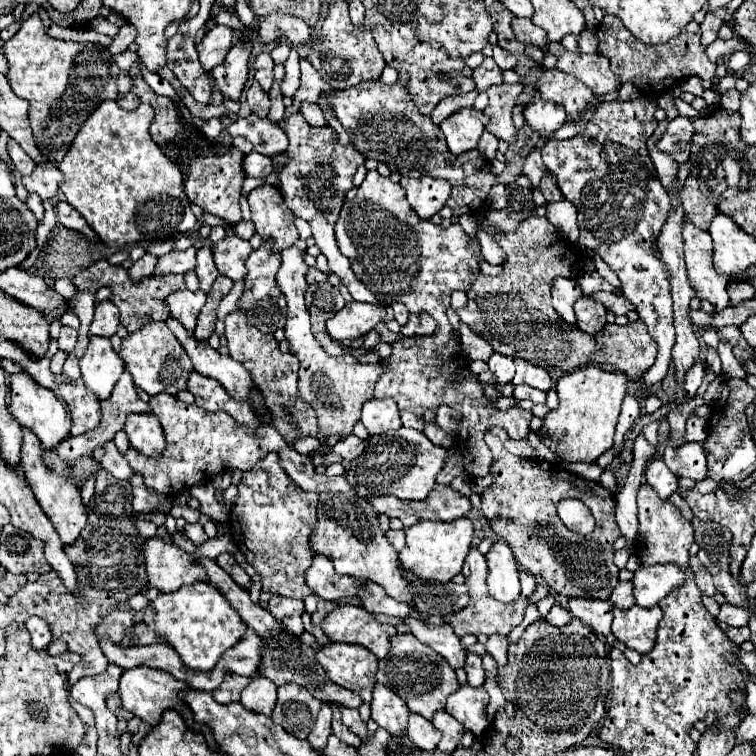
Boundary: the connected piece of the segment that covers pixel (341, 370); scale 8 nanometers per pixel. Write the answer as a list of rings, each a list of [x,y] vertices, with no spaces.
[[[288,247],[282,251],[282,265],[276,275],[276,283],[282,289],[286,301],[288,301],[288,319],[284,327],[284,335],[290,343],[290,351],[300,359],[300,395],[310,407],[314,407],[320,423],[320,431],[330,437],[334,433],[348,437],[352,433],[354,423],[360,419],[360,407],[372,399],[374,383],[386,369],[386,361],[380,361],[376,365],[360,365],[352,355],[342,357],[330,357],[318,341],[312,337],[310,331],[310,315],[304,305],[304,293],[306,293],[306,273],[308,265],[304,263],[304,251],[298,247]]]

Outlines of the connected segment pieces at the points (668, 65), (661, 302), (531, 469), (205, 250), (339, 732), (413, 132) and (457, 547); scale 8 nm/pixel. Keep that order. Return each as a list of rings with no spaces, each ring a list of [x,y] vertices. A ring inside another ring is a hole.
[[[606,15],[602,19],[596,35],[600,39],[598,51],[600,51],[600,55],[610,59],[610,69],[622,79],[622,83],[626,83],[626,81],[634,83],[642,91],[648,89],[648,93],[662,93],[662,91],[674,87],[680,79],[684,79],[688,75],[698,75],[700,79],[708,79],[708,81],[714,79],[716,65],[710,63],[710,59],[706,57],[706,51],[700,43],[700,25],[696,21],[690,21],[688,29],[684,29],[670,43],[654,45],[654,47],[648,47],[648,45],[640,43],[638,39],[634,39],[634,35],[630,35],[630,31],[626,31],[626,27],[622,27],[622,21],[612,15]]]
[[[638,97],[634,101],[602,101],[582,135],[566,139],[566,141],[554,139],[542,147],[542,161],[546,169],[552,175],[556,175],[556,183],[558,183],[558,189],[562,191],[562,197],[566,201],[572,201],[578,207],[578,227],[580,227],[578,243],[582,247],[594,249],[608,263],[608,267],[618,275],[618,279],[622,281],[624,297],[634,305],[636,313],[646,323],[648,333],[658,343],[656,363],[640,379],[640,385],[644,389],[654,389],[666,377],[668,365],[670,365],[670,351],[674,347],[670,281],[666,275],[666,265],[662,263],[658,255],[658,247],[654,247],[668,219],[670,197],[668,197],[668,191],[662,187],[656,175],[654,163],[646,149],[646,141],[658,125],[654,121],[656,107],[658,107],[656,99],[652,97]]]
[[[490,427],[484,435],[484,441],[494,455],[494,463],[490,467],[494,483],[482,493],[480,509],[492,531],[510,545],[524,571],[544,579],[558,595],[608,599],[620,573],[612,555],[612,543],[620,537],[620,529],[614,519],[614,493],[604,489],[600,483],[570,473],[558,463],[516,457],[506,451],[506,439],[508,435],[504,427]],[[566,497],[578,497],[594,513],[596,529],[590,535],[582,537],[562,525],[556,505]]]
[[[202,247],[202,249],[198,251],[198,265],[196,265],[194,273],[196,273],[196,277],[198,277],[200,289],[202,289],[204,293],[208,293],[210,287],[212,287],[212,283],[214,283],[214,279],[220,275],[218,269],[216,269],[216,265],[214,265],[212,249],[210,249],[210,247]]]
[[[330,705],[330,707],[332,707],[332,711],[334,711],[334,721],[332,721],[332,731],[334,731],[334,735],[336,735],[340,741],[358,747],[362,741],[358,741],[358,737],[342,723],[342,719],[340,719],[340,709],[338,709],[336,705]]]
[[[368,81],[358,83],[358,87],[326,93],[326,105],[340,121],[340,125],[348,131],[352,145],[364,157],[386,163],[390,171],[400,173],[402,177],[412,177],[412,173],[416,173],[446,179],[452,185],[452,195],[448,199],[452,213],[478,213],[486,203],[490,187],[500,183],[498,177],[492,175],[488,163],[476,149],[466,151],[458,157],[452,155],[446,147],[446,139],[440,127],[434,125],[430,117],[420,115],[418,107],[406,93],[408,91],[402,83],[386,85],[382,81]]]
[[[464,517],[450,523],[418,521],[414,523],[414,527],[406,529],[406,547],[400,551],[400,563],[404,569],[410,569],[420,579],[448,583],[452,581],[454,575],[460,573],[462,563],[470,551],[472,535],[474,535],[472,523]]]

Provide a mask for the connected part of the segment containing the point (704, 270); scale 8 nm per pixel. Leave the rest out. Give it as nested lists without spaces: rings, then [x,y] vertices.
[[[684,223],[684,257],[688,267],[688,279],[700,299],[714,305],[714,311],[722,311],[730,305],[728,285],[730,277],[722,277],[712,265],[712,239],[710,233],[700,231],[692,223]]]

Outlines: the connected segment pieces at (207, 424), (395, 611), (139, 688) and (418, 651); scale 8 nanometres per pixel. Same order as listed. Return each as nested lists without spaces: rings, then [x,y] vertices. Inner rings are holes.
[[[166,392],[152,396],[149,405],[164,431],[164,439],[166,439],[164,453],[158,457],[148,457],[128,447],[124,457],[130,463],[132,471],[144,477],[144,483],[150,491],[162,495],[176,495],[200,481],[212,479],[216,473],[222,471],[230,471],[230,469],[250,471],[250,467],[254,467],[254,463],[258,463],[266,453],[276,451],[284,465],[284,471],[300,489],[316,491],[316,493],[342,491],[354,497],[354,489],[348,485],[344,475],[328,477],[324,473],[316,473],[316,469],[312,467],[312,459],[308,455],[300,455],[294,449],[290,449],[284,443],[282,435],[278,435],[278,431],[274,431],[272,425],[260,423],[258,431],[250,431],[234,423],[232,415],[210,413],[196,404],[188,405]]]
[[[366,581],[366,583],[362,585],[362,591],[358,591],[356,597],[362,601],[362,607],[364,607],[368,613],[372,613],[372,615],[384,613],[384,615],[392,615],[392,617],[404,619],[404,617],[412,611],[410,605],[406,605],[406,603],[396,603],[394,599],[390,599],[390,597],[384,593],[384,589],[382,589],[380,585],[374,585],[374,583],[370,583],[370,581]]]
[[[134,667],[134,669],[126,669],[126,671],[124,671],[124,675],[122,675],[122,679],[120,679],[120,689],[118,689],[118,693],[120,693],[120,697],[122,697],[122,707],[124,707],[126,711],[134,713],[136,717],[140,717],[142,721],[150,723],[152,727],[156,727],[156,725],[160,723],[162,713],[164,713],[166,709],[176,709],[176,711],[182,715],[182,719],[186,721],[186,725],[188,725],[190,729],[194,729],[194,731],[198,731],[198,733],[202,733],[202,735],[206,737],[206,743],[208,743],[208,747],[210,747],[212,751],[222,751],[222,749],[218,747],[218,743],[214,741],[212,731],[206,729],[204,725],[196,723],[196,721],[192,719],[190,707],[186,707],[186,701],[182,701],[180,691],[184,691],[184,689],[188,689],[188,687],[190,687],[188,683],[182,683],[182,681],[174,679],[170,673],[166,673],[166,671],[162,671],[162,669]]]
[[[412,633],[394,635],[390,643],[392,643],[392,649],[388,653],[390,663],[380,665],[376,673],[376,681],[390,687],[396,695],[400,695],[412,713],[432,719],[436,711],[444,709],[448,695],[458,691],[460,687],[454,669],[448,665],[446,659],[442,659],[442,655],[438,655],[434,649],[420,643]]]

